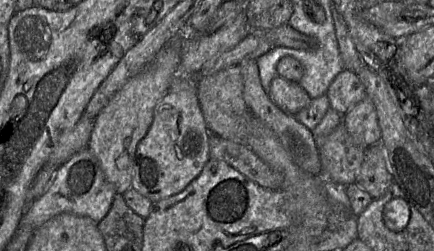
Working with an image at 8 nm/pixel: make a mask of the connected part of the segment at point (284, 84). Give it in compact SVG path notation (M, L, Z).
M280 76L271 82L269 98L279 109L291 116L307 107L312 100L298 83Z

